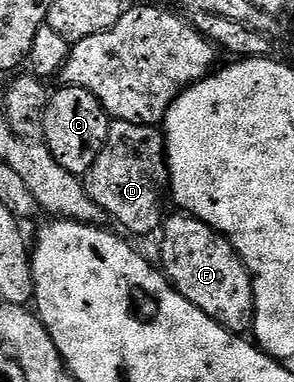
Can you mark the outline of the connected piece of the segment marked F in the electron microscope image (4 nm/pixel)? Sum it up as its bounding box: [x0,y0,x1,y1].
[160,212,254,336]

